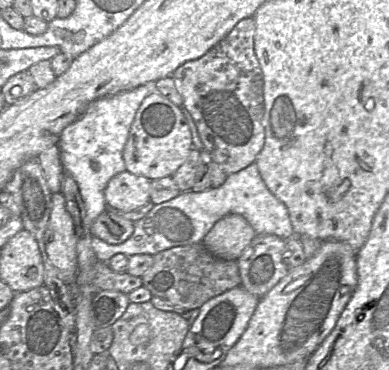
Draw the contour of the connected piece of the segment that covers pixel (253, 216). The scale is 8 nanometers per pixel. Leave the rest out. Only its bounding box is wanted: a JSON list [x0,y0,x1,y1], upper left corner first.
[91,162,294,263]

